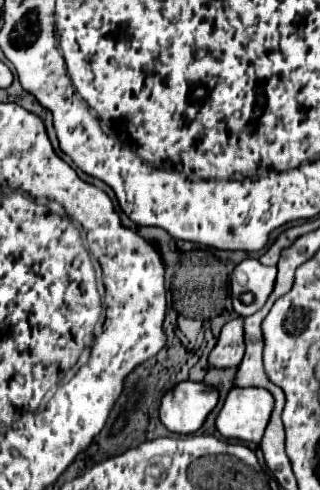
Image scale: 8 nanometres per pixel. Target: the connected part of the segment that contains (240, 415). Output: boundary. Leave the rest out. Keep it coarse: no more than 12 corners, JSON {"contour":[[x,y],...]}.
{"contour":[[233,387],[215,423],[259,443],[273,407],[267,389]]}

